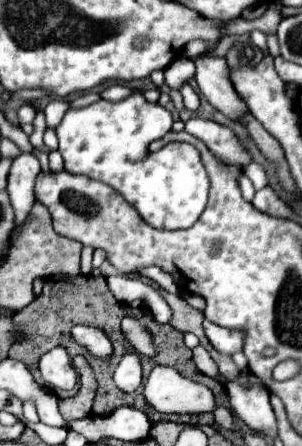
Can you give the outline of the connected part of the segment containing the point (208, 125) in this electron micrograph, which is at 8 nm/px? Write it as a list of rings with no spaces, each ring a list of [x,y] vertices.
[[[195,117],[185,123],[185,131],[201,139],[221,161],[229,165],[237,165],[243,169],[251,163],[251,155],[247,153],[247,149],[241,145],[237,135],[225,125]]]

